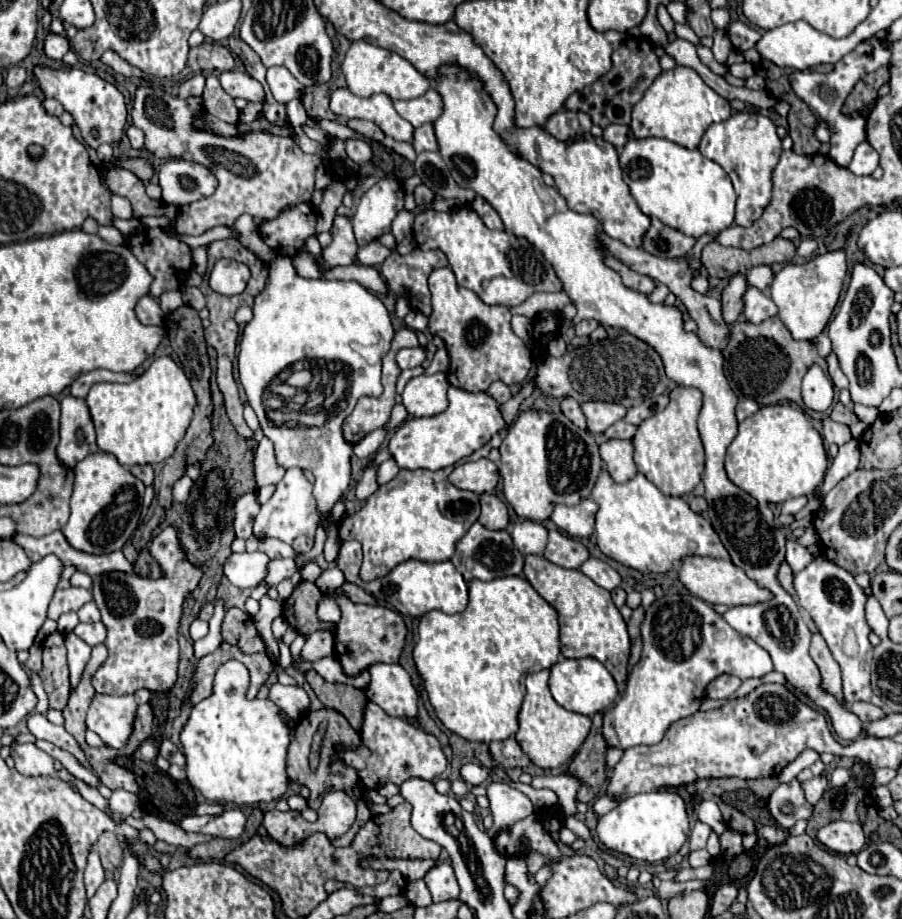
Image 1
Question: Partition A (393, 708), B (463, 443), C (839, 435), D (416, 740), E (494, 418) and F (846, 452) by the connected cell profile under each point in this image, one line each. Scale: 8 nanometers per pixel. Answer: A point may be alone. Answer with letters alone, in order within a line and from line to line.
A
B E
C
D
F

